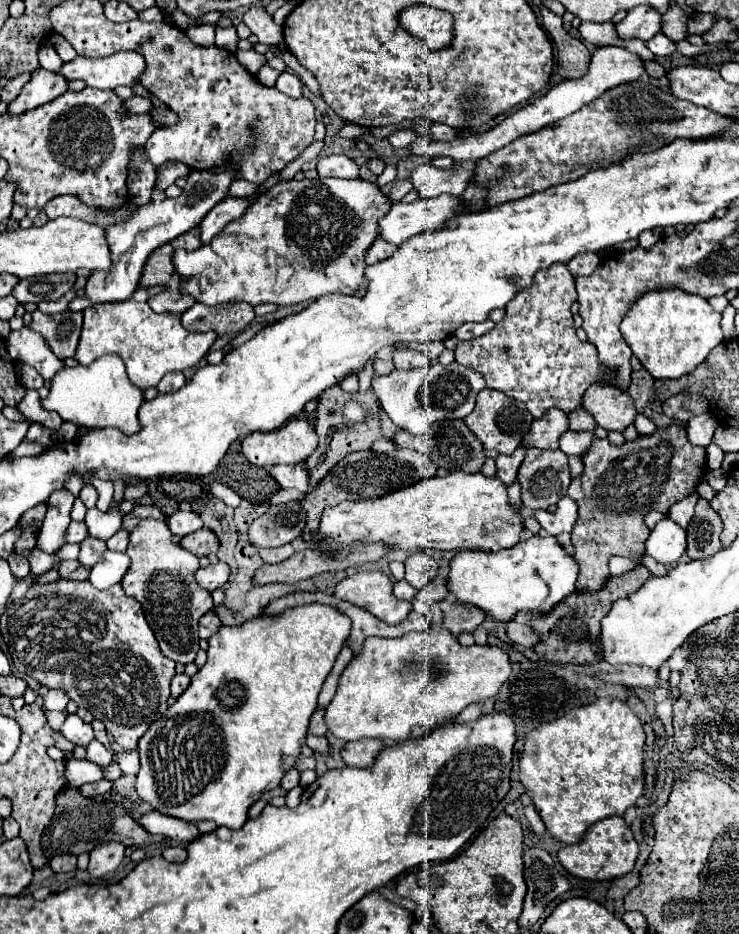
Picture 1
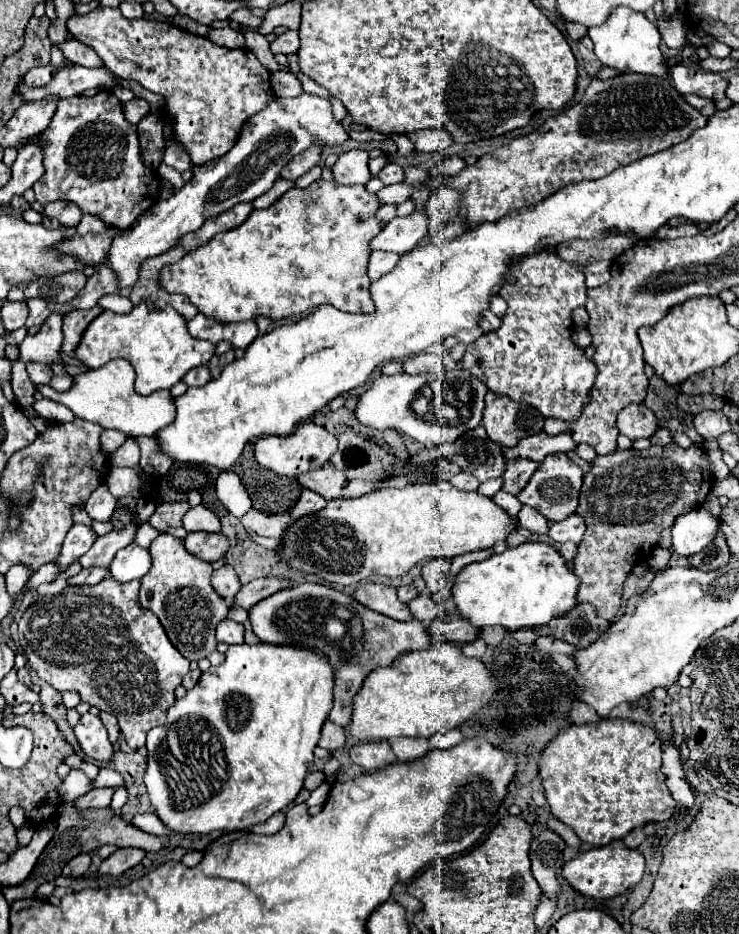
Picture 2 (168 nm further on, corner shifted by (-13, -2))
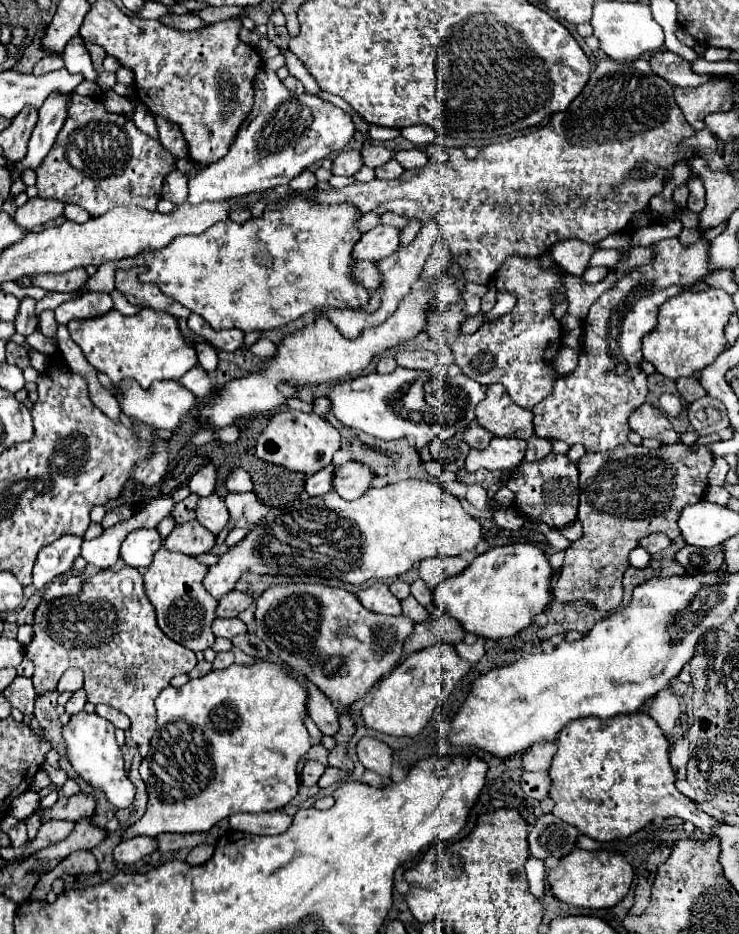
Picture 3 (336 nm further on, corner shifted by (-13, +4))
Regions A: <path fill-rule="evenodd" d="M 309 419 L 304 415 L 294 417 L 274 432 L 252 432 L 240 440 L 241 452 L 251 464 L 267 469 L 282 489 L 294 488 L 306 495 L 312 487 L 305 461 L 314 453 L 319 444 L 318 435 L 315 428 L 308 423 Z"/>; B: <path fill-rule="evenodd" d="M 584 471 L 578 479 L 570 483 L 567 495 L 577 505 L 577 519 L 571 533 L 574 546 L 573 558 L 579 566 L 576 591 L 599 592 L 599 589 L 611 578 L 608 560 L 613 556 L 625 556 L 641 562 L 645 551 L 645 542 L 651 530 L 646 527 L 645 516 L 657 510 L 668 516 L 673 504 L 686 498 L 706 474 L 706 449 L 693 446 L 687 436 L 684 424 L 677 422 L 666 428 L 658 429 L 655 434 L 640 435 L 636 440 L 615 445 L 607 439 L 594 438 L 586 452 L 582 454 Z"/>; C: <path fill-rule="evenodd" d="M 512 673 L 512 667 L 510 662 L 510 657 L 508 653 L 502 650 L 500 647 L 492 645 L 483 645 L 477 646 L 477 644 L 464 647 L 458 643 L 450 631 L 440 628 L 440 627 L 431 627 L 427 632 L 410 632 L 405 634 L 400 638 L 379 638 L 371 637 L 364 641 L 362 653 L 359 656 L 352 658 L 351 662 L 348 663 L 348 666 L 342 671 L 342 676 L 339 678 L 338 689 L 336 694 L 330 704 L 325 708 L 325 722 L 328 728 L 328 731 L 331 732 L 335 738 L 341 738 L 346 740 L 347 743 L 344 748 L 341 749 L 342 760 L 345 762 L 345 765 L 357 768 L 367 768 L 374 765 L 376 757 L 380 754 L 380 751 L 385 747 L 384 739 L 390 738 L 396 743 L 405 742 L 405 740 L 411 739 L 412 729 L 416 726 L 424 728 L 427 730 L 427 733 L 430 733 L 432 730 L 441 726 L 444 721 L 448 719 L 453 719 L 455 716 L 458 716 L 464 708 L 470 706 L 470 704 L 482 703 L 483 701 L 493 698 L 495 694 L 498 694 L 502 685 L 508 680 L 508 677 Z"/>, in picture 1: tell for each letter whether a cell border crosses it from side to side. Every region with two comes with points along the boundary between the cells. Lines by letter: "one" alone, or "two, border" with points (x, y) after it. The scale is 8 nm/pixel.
A: two, border (304, 463), (277, 464), (271, 465), (267, 469)
B: one
C: two, border (382, 740), (376, 737), (362, 737), (357, 740), (347, 741)

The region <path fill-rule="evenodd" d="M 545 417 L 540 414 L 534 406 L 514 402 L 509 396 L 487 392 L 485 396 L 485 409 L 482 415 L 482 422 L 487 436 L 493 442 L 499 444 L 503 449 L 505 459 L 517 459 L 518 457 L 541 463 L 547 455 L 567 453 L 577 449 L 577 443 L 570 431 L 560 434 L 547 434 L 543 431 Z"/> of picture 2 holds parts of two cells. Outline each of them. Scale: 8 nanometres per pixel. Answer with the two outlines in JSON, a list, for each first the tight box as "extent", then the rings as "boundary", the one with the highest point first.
[{"extent":[480,391,545,448],"boundary":[[[489,391],[480,426],[499,446],[514,448],[523,438],[542,432],[545,420],[534,406]]]},{"extent":[502,431,577,463],"boundary":[[[542,431],[523,438],[514,448],[502,447],[502,449],[505,459],[522,457],[541,463],[547,455],[571,452],[576,450],[577,446],[570,431],[555,435]]]}]

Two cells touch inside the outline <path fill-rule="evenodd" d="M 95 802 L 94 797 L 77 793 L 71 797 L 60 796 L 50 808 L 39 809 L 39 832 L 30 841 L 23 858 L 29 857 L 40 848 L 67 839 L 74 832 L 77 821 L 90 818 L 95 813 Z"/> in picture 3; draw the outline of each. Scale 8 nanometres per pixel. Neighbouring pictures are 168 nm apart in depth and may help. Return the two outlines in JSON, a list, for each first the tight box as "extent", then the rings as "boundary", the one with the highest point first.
[{"extent":[39,793,95,823],"boundary":[[[77,793],[75,796],[62,797],[50,808],[39,809],[40,822],[45,823],[51,820],[79,820],[90,818],[95,813],[94,797],[84,793]]]},{"extent":[23,820,76,858],"boundary":[[[51,820],[41,823],[37,837],[30,841],[23,858],[29,857],[30,854],[34,854],[40,848],[45,848],[54,842],[67,839],[67,836],[74,832],[75,825],[76,822],[72,820]]]}]

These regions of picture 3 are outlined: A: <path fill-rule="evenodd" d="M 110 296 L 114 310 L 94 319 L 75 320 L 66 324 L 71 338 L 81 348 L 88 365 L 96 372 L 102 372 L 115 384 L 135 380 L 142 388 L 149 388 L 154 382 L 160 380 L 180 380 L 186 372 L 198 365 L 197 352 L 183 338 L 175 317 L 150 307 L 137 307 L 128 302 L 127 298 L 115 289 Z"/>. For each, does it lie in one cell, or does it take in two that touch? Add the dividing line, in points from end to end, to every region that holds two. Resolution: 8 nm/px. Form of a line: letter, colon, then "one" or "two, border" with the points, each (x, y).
A: two, border (140, 307), (134, 314), (124, 314), (114, 309)

